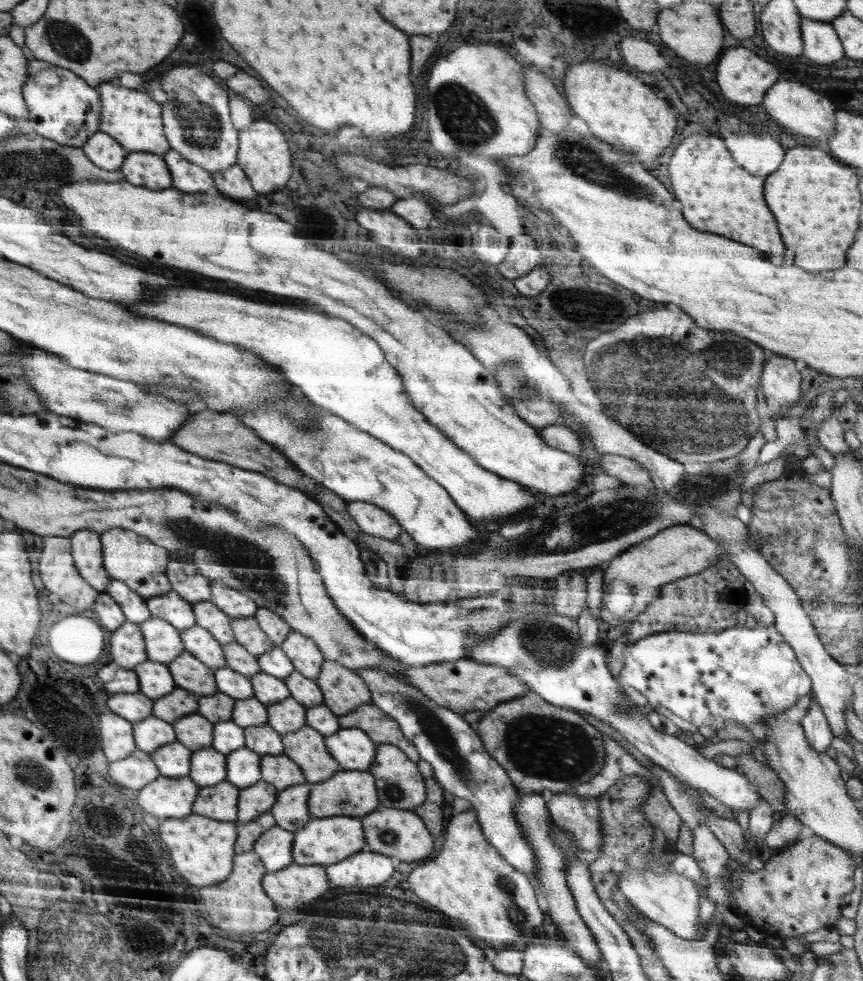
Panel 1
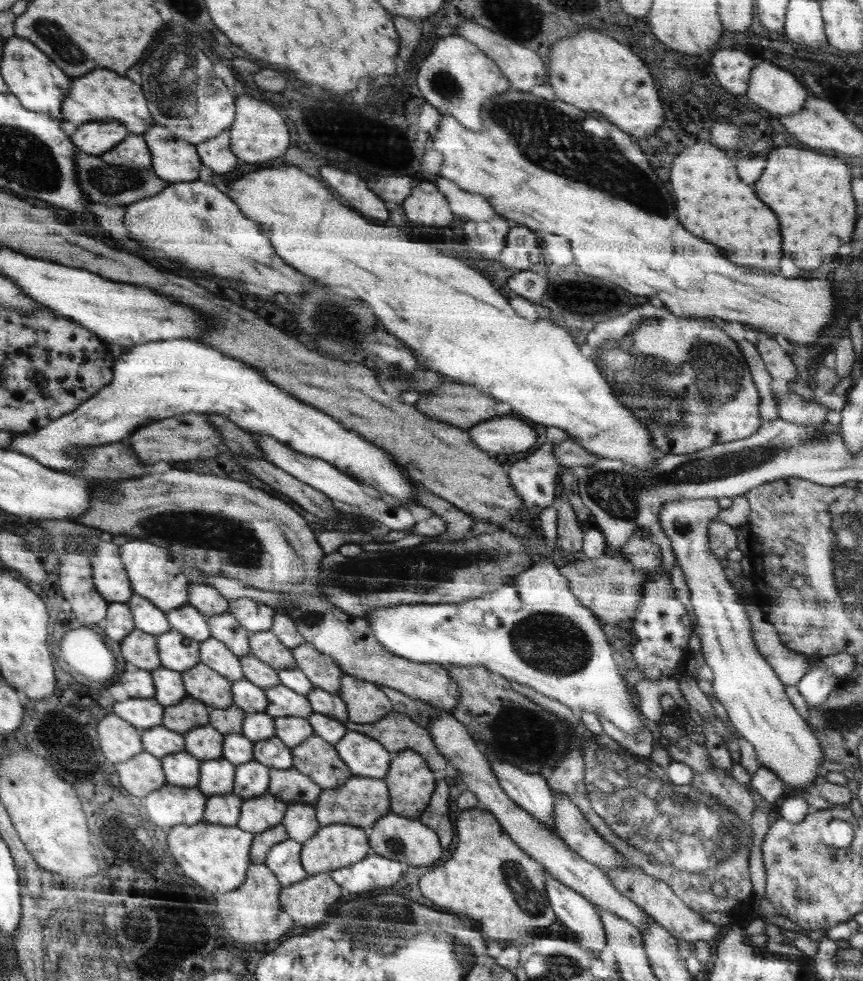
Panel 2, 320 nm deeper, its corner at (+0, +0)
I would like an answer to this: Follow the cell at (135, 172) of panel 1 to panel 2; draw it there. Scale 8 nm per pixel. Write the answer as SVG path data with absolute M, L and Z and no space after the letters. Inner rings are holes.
M130 134L116 149L100 154L99 158L106 163L124 165L138 172L152 169L153 166L152 152L142 135Z

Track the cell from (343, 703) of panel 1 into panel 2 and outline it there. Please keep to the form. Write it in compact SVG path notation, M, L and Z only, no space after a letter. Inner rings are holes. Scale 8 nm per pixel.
M344 674L341 677L341 690L337 695L348 707L350 722L376 722L393 711L392 704L382 692L382 688L354 675Z

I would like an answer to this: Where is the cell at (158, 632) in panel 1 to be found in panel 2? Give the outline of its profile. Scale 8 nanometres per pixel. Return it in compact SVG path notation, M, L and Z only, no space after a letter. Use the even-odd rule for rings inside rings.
M173 629L157 635L161 666L181 673L201 662L200 646L201 642L198 642L198 639Z

